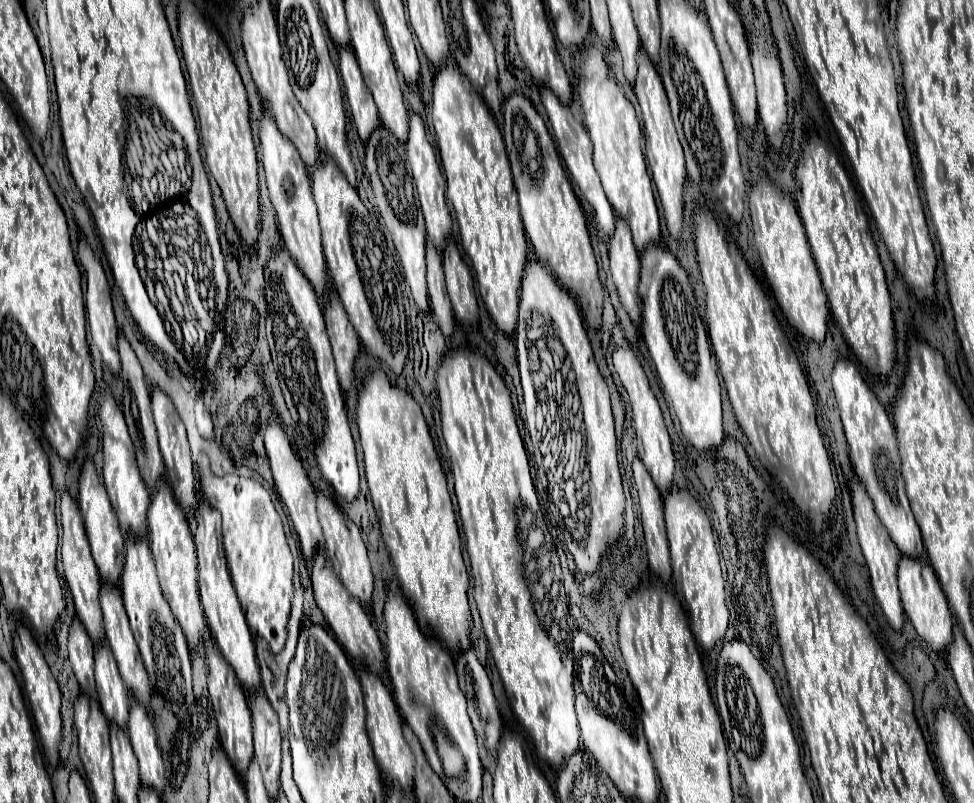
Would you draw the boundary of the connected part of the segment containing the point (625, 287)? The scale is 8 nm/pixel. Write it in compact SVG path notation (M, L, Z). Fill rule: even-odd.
M621 218L617 220L615 234L609 240L609 262L619 300L627 310L631 322L639 328L641 326L641 298L637 292L639 254L633 246L629 224L625 224Z

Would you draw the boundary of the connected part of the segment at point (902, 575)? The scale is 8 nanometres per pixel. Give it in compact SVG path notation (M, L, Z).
M901 558L899 562L899 590L901 590L901 602L903 610L913 624L915 632L933 648L933 650L945 650L953 642L953 620L951 610L945 600L945 594L937 582L937 576L933 572L923 572L925 564L915 558Z

